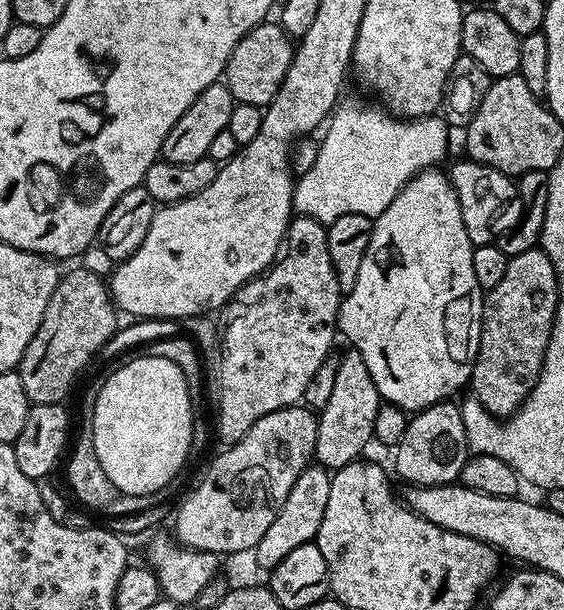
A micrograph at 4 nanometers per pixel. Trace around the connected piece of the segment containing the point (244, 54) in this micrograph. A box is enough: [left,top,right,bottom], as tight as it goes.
[222,19,293,107]

